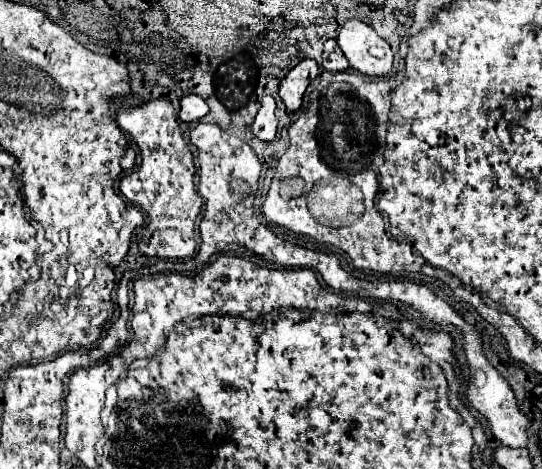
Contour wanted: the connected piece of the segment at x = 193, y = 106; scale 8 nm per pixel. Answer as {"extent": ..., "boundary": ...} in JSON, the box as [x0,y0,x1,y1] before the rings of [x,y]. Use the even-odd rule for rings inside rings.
{"extent":[179,95,209,123],"boundary":[[[187,95],[181,99],[181,111],[179,111],[179,119],[185,123],[193,123],[201,117],[205,117],[209,113],[209,105],[197,97],[197,95]]]}

